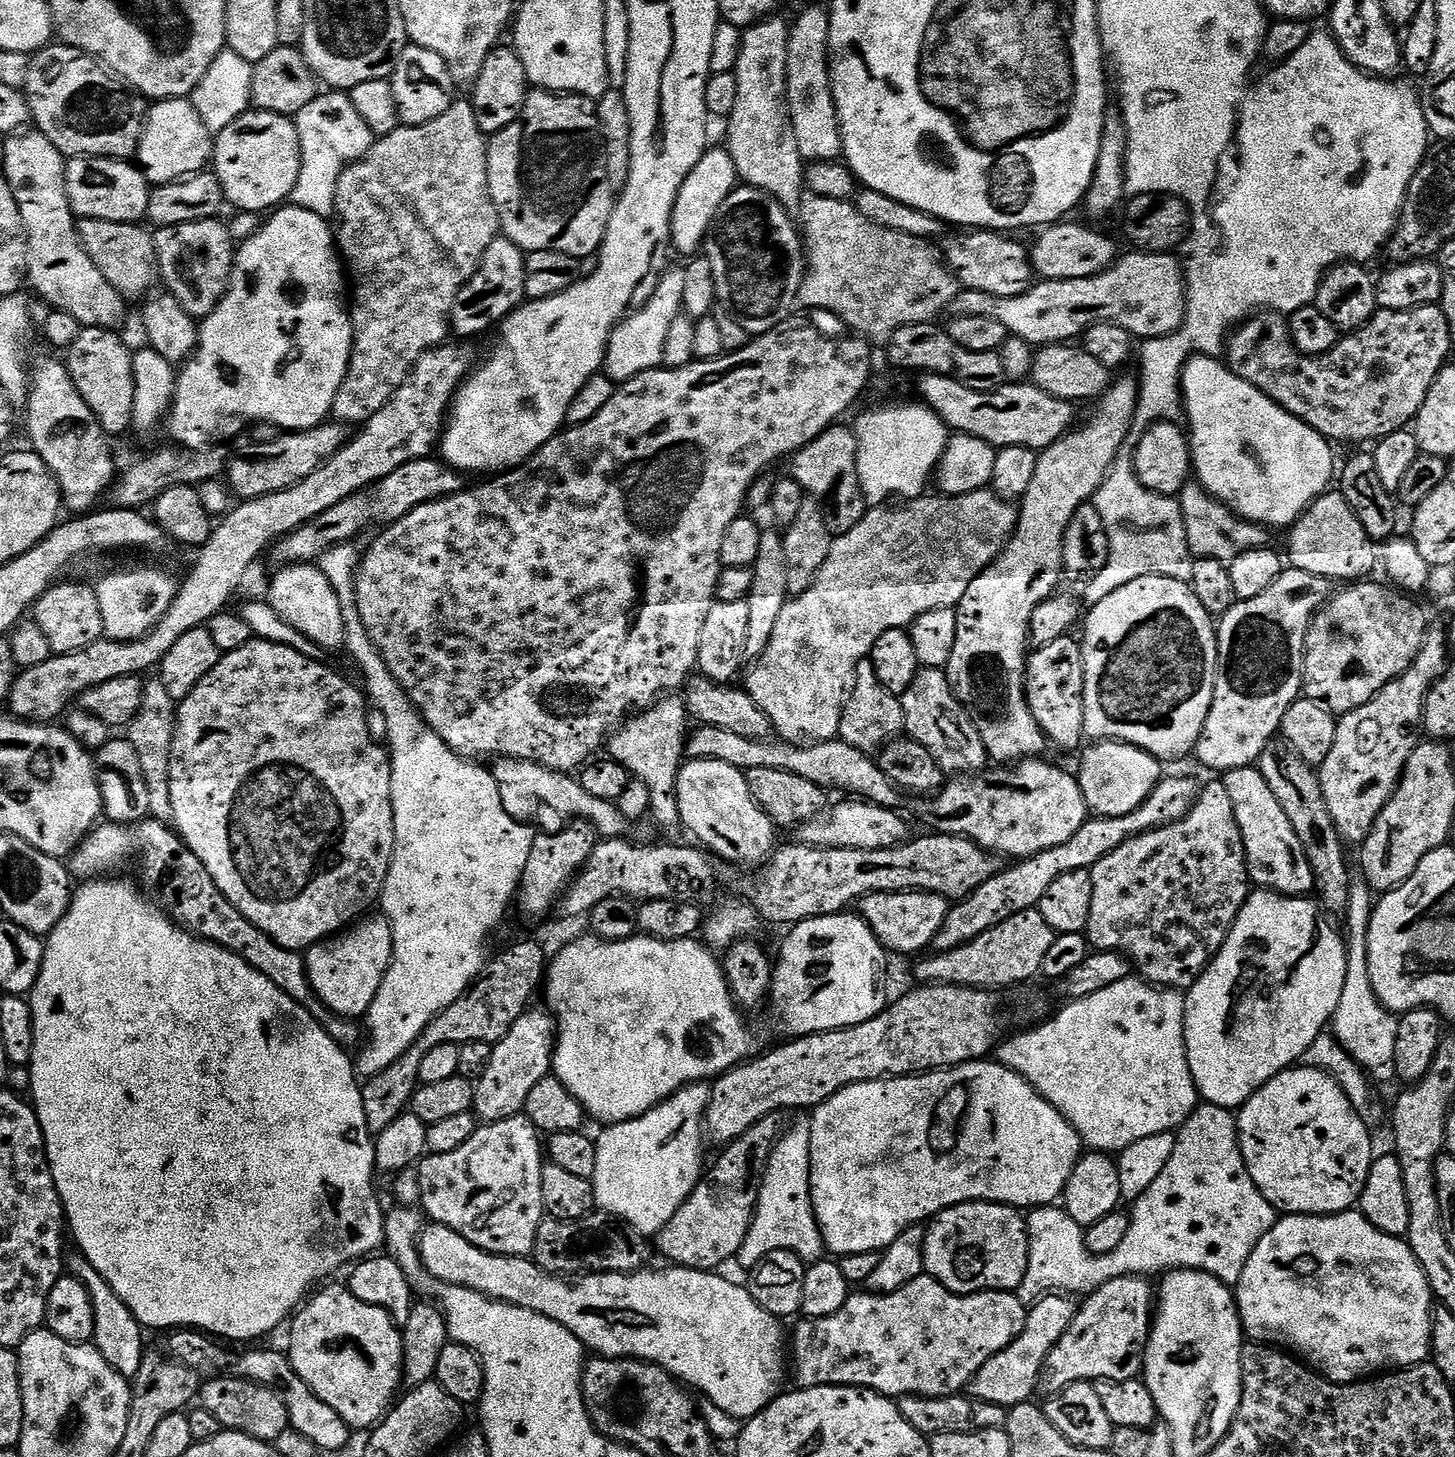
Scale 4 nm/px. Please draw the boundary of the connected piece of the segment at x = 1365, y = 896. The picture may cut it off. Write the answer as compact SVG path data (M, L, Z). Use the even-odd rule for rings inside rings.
M1353 875L1350 886L1350 898L1348 899L1348 905L1346 910L1343 912L1343 919L1348 919L1348 932L1346 928L1346 943L1348 945L1348 965L1346 966L1346 982L1342 986L1342 999L1338 1002L1338 1010L1332 1015L1332 1022L1330 1025L1330 1032L1336 1037L1337 1042L1345 1048L1346 1051L1352 1056L1354 1062L1359 1064L1364 1071L1373 1081L1377 1080L1390 1080L1390 1082L1396 1080L1396 1067L1394 1066L1394 1049L1398 1039L1398 1019L1393 1013L1389 1012L1387 1006L1385 1006L1374 994L1374 986L1370 982L1370 966L1368 965L1368 923L1372 920L1372 909L1374 907L1374 893L1368 883L1364 881L1363 875Z

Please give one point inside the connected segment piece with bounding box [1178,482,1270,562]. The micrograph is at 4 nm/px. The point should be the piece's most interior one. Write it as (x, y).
(1214, 532)

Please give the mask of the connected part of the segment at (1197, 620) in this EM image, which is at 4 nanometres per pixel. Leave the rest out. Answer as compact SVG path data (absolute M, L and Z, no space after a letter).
M1148 576L1128 582L1126 586L1107 595L1102 602L1089 607L1082 620L1082 647L1084 650L1084 669L1086 670L1086 686L1084 687L1084 730L1093 741L1118 740L1122 744L1133 744L1161 762L1176 760L1195 749L1198 738L1202 734L1202 726L1210 714L1210 706L1214 698L1214 682L1218 670L1218 646L1216 645L1217 625L1214 617L1198 602L1198 598L1187 583L1174 578Z

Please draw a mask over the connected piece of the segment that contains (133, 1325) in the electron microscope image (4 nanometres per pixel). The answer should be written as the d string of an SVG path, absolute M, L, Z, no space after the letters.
M69 1255L66 1268L71 1275L84 1283L90 1294L90 1302L94 1306L94 1334L92 1335L94 1347L103 1354L106 1362L110 1362L110 1366L114 1366L114 1370L118 1370L118 1374L129 1378L136 1376L146 1355L144 1349L146 1332L138 1322L138 1318L130 1314L130 1306L126 1306L126 1302L122 1302L122 1298L118 1298L118 1294L110 1290L106 1278L102 1278L102 1274L98 1274L98 1270L94 1270L94 1266L90 1266L90 1262L84 1256Z

